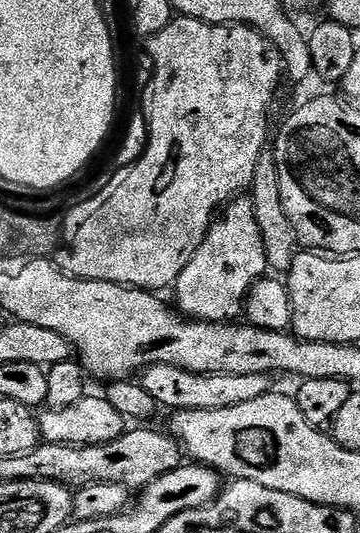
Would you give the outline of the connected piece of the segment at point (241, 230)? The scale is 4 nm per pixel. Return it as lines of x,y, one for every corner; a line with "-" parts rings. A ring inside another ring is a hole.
238,196
209,223
203,244
199,244
199,252
195,252
191,264
187,264
178,276
176,309
184,317
199,322
232,323
242,317
249,289
260,278
266,277
268,270
263,232
259,232
259,220
255,220
252,197

